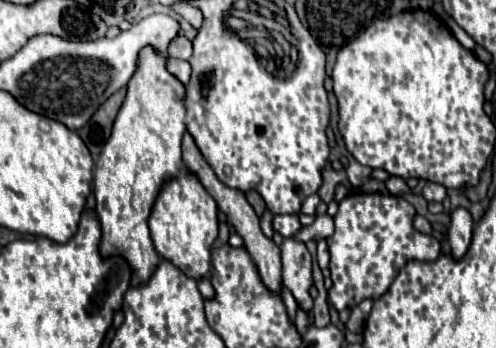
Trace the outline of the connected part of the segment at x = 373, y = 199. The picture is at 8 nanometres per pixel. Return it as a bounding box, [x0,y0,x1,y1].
[328,192,440,312]

